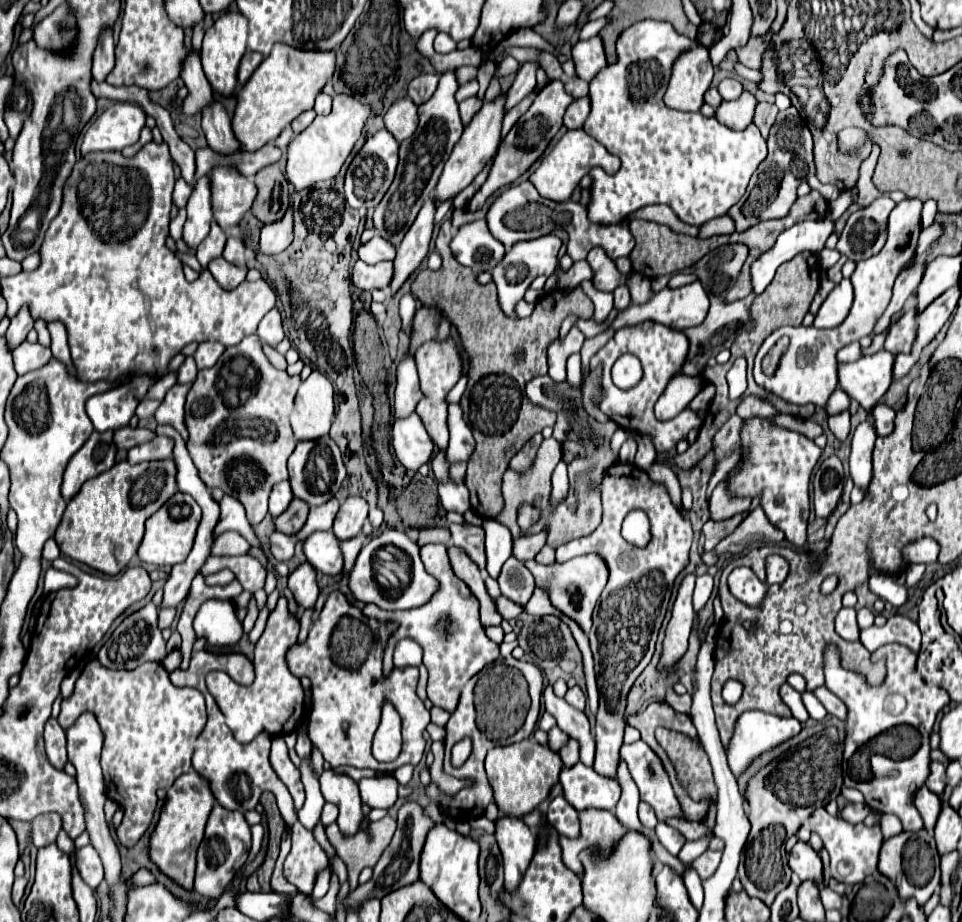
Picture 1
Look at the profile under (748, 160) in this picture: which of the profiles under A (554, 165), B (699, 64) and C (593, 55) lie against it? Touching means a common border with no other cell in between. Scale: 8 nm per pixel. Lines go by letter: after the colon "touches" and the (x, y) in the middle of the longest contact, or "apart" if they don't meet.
A: touches (608, 153)
B: touches (668, 84)
C: touches (598, 73)

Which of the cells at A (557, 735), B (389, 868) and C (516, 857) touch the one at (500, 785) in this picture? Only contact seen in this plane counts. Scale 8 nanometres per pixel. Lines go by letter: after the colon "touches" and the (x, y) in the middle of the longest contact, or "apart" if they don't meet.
A: touches (552, 749)
B: apart
C: touches (510, 815)

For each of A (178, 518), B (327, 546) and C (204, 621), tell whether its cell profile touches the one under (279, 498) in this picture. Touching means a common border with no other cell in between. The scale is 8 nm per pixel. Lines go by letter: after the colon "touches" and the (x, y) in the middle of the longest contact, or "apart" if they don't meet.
A: apart
B: apart
C: apart

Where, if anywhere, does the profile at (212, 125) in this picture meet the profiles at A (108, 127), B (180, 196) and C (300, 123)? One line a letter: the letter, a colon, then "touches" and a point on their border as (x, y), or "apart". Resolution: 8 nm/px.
A: apart
B: apart
C: apart

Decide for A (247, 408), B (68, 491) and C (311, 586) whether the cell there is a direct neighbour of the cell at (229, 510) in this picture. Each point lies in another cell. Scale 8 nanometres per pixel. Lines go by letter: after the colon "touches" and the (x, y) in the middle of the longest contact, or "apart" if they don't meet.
A: touches (242, 507)
B: apart
C: apart

